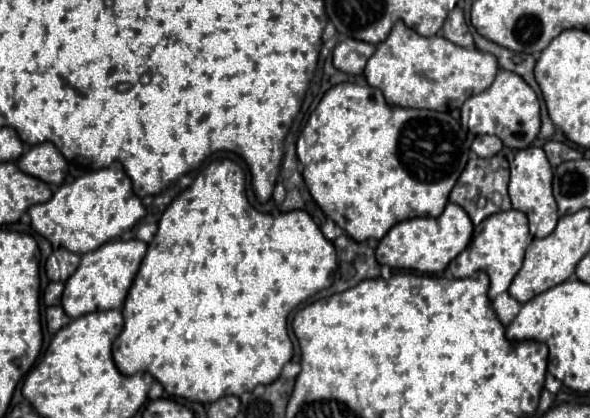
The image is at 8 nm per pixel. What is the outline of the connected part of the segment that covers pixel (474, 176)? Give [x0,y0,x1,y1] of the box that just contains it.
[449,155,511,225]

